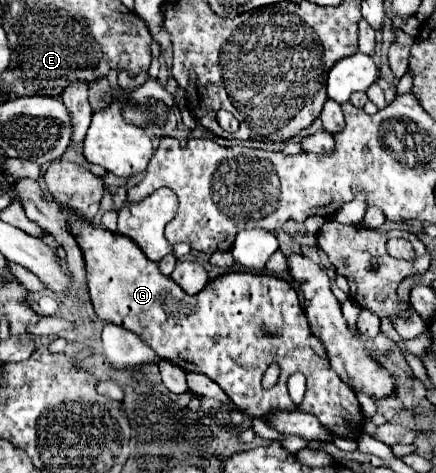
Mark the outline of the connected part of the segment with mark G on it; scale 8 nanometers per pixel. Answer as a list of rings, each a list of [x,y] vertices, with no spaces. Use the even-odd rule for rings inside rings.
[[[67,214],[67,224],[83,252],[91,302],[95,304],[95,312],[101,320],[125,326],[133,334],[141,336],[159,358],[173,362],[185,372],[203,372],[205,376],[213,378],[225,390],[229,400],[253,418],[263,418],[271,410],[301,410],[317,416],[317,420],[335,436],[345,436],[349,440],[361,438],[363,414],[357,396],[347,384],[341,382],[337,372],[329,370],[329,360],[325,356],[327,352],[319,338],[311,334],[309,322],[299,304],[299,296],[287,280],[267,274],[229,272],[211,280],[199,294],[189,296],[169,276],[163,276],[159,272],[159,266],[145,258],[141,248],[135,246],[135,242],[131,242],[129,238],[103,230],[101,226],[95,226],[87,220],[77,220],[77,216],[73,214]],[[275,362],[279,364],[277,384],[273,388],[261,388],[261,378],[265,370]],[[295,372],[301,372],[307,378],[307,392],[299,406],[293,404],[287,392],[287,378]]]

